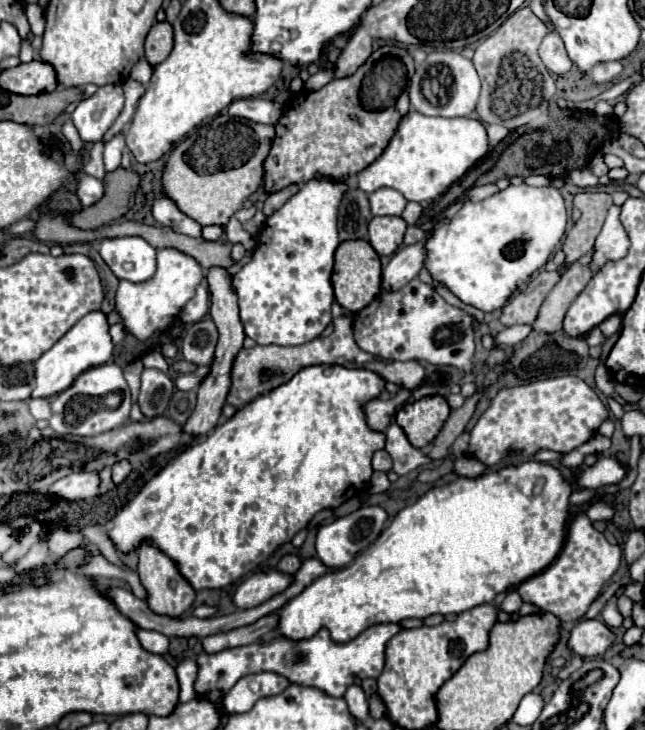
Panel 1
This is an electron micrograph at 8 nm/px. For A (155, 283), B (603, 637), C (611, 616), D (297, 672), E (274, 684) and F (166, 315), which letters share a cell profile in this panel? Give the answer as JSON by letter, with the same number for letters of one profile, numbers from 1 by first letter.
{"A":1,"B":2,"C":3,"D":4,"E":5,"F":1}

